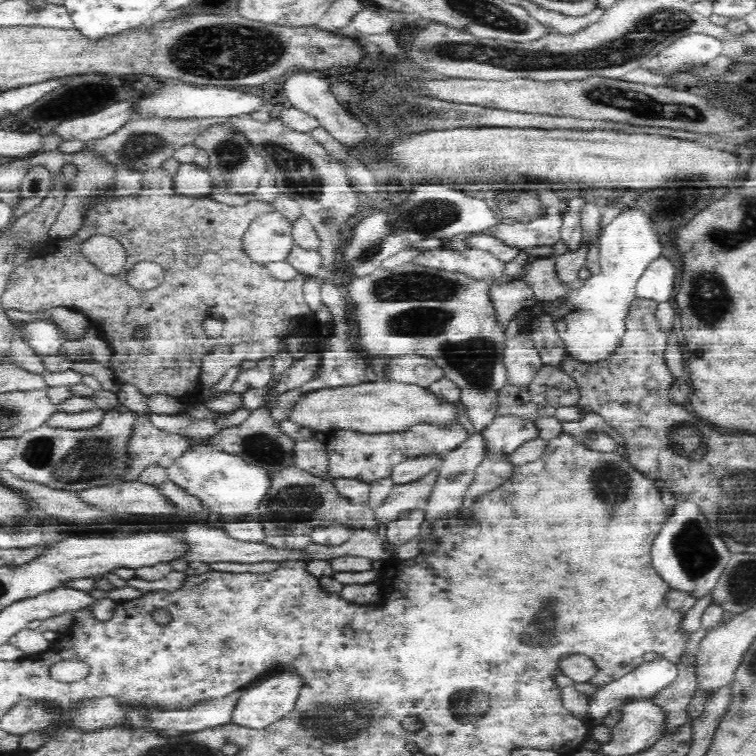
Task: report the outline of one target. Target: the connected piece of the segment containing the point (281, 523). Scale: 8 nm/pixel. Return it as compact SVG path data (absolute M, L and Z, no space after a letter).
M293 464L280 472L272 472L272 486L257 512L267 527L267 534L308 534L310 529L328 526L346 526L352 530L370 529L378 531L379 521L374 509L368 504L356 502L338 491L330 478L318 476Z

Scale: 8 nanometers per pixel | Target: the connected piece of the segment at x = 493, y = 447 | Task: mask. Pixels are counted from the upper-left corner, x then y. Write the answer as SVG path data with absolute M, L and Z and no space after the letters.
M495 416L482 430L484 456L496 456L496 454L510 454L520 448L524 442L538 436L532 420L518 418L517 416Z

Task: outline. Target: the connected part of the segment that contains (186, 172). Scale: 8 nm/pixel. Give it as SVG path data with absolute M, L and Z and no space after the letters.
M182 163L175 177L176 189L181 194L190 196L210 195L212 190L212 175L207 169L194 163Z

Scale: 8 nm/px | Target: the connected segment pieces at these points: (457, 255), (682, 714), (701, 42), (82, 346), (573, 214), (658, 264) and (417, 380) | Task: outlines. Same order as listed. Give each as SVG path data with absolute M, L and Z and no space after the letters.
M446 246L425 250L412 261L432 268L460 270L476 278L491 277L492 274L500 274L504 270L500 259L492 253L470 246L463 251Z
M700 628L685 638L682 654L679 654L678 662L675 662L678 674L669 685L650 696L652 704L657 706L663 714L661 724L663 738L668 738L672 734L677 735L691 722L687 714L688 704L695 692L694 657L698 643L705 637L705 634L706 630Z
M690 33L678 37L658 56L661 64L658 72L663 74L665 66L669 72L674 72L684 62L686 64L693 62L696 66L703 65L720 52L722 52L720 39L704 33Z
M91 331L80 339L65 341L58 354L71 361L101 362L107 366L111 349L102 334Z
M568 198L566 210L563 212L562 244L567 252L578 252L583 244L582 212L586 203L582 198Z
M662 256L655 258L638 279L637 298L657 303L672 301L675 278L672 263Z
M418 354L390 357L384 376L386 380L394 379L423 387L428 387L432 382L445 377L444 369L440 367L437 360Z

